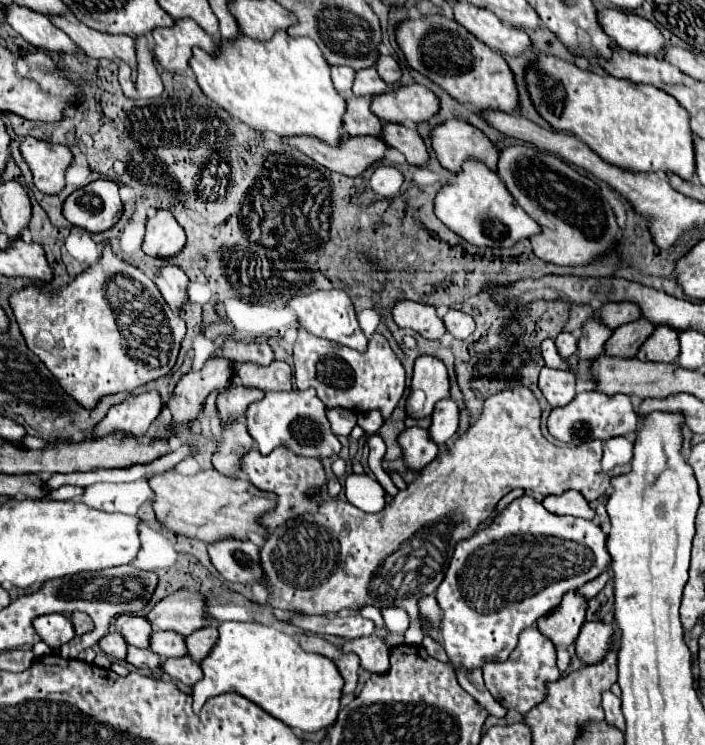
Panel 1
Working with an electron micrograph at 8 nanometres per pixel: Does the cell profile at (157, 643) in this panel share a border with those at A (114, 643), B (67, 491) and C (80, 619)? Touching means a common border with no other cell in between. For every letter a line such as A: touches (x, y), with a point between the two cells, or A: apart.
A: apart
B: apart
C: apart

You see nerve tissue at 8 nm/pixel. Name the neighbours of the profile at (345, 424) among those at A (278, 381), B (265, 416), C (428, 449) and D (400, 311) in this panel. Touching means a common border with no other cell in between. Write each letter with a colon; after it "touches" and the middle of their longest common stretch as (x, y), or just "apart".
A: apart
B: touches (329, 424)
C: apart
D: apart

